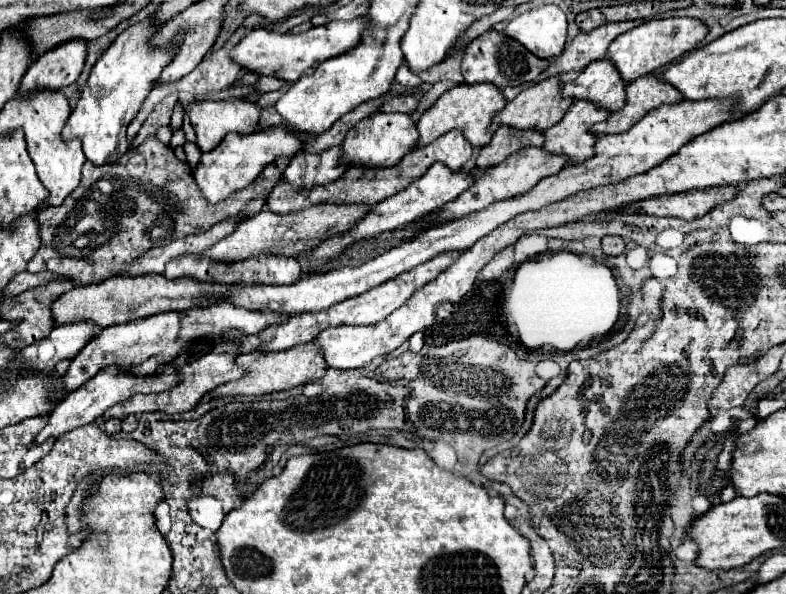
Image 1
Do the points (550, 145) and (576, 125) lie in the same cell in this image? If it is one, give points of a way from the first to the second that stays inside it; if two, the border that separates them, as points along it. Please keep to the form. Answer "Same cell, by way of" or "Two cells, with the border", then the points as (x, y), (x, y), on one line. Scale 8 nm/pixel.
Same cell, by way of (570, 133)

